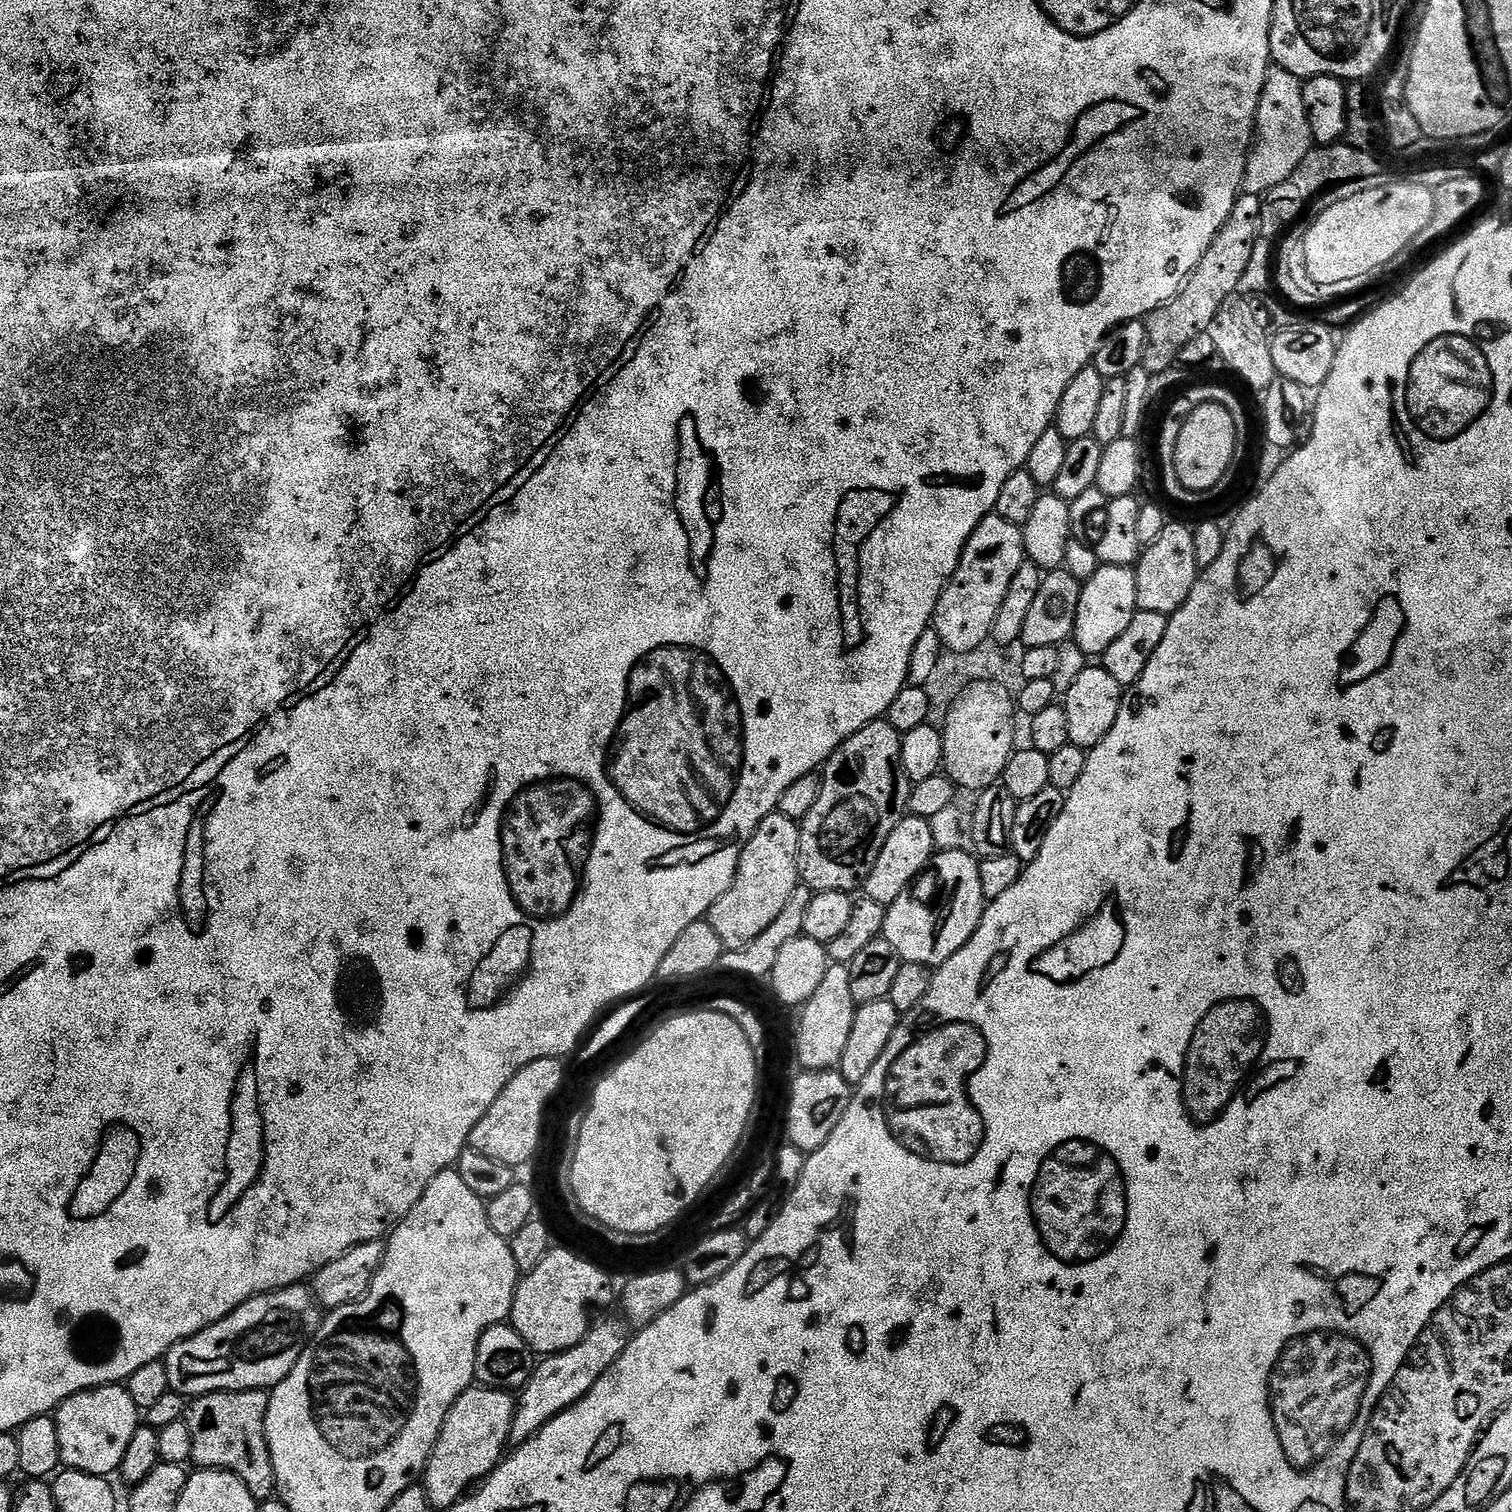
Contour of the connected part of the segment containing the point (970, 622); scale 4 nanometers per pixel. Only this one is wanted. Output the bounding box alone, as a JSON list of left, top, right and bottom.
[934,514,1025,654]

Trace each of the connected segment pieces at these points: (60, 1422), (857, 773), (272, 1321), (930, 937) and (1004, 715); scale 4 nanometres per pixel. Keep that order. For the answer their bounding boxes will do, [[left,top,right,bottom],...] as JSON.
[[54,1384,142,1478],[799,718,910,894],[166,1287,322,1398],[883,850,986,966],[943,685,1017,794]]

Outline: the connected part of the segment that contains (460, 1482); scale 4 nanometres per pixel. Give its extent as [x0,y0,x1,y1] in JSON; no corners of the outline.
[422,1386,516,1510]

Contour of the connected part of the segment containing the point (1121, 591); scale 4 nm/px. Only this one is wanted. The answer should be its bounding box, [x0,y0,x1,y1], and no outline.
[1072,566,1136,658]

